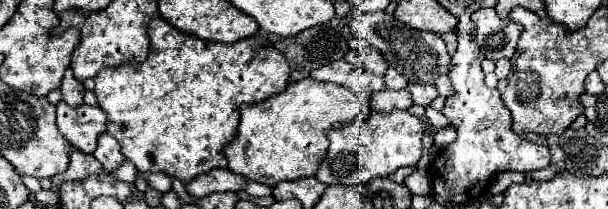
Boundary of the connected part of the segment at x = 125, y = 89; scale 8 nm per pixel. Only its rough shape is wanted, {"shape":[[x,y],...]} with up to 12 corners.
{"shape":[[147,28],[149,56],[95,76],[139,172],[227,168],[235,106],[289,84],[261,36]]}

